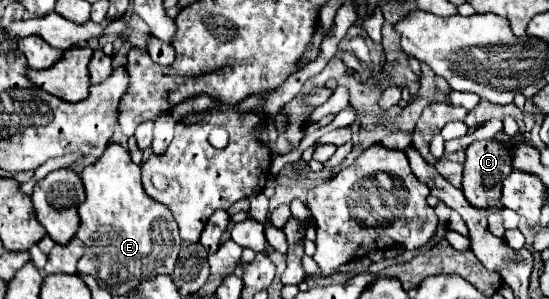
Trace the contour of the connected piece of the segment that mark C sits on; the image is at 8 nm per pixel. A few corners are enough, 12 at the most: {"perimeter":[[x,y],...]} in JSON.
{"perimeter":[[511,146],[467,148],[463,194],[475,208],[501,208]]}

